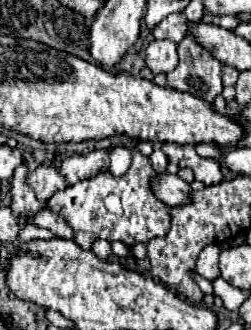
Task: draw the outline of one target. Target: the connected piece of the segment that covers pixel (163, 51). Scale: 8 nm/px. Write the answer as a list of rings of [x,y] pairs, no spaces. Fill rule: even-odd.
[[[153,40],[145,50],[145,62],[151,68],[153,74],[159,72],[171,72],[175,70],[179,58],[177,58],[177,44],[173,40]]]

